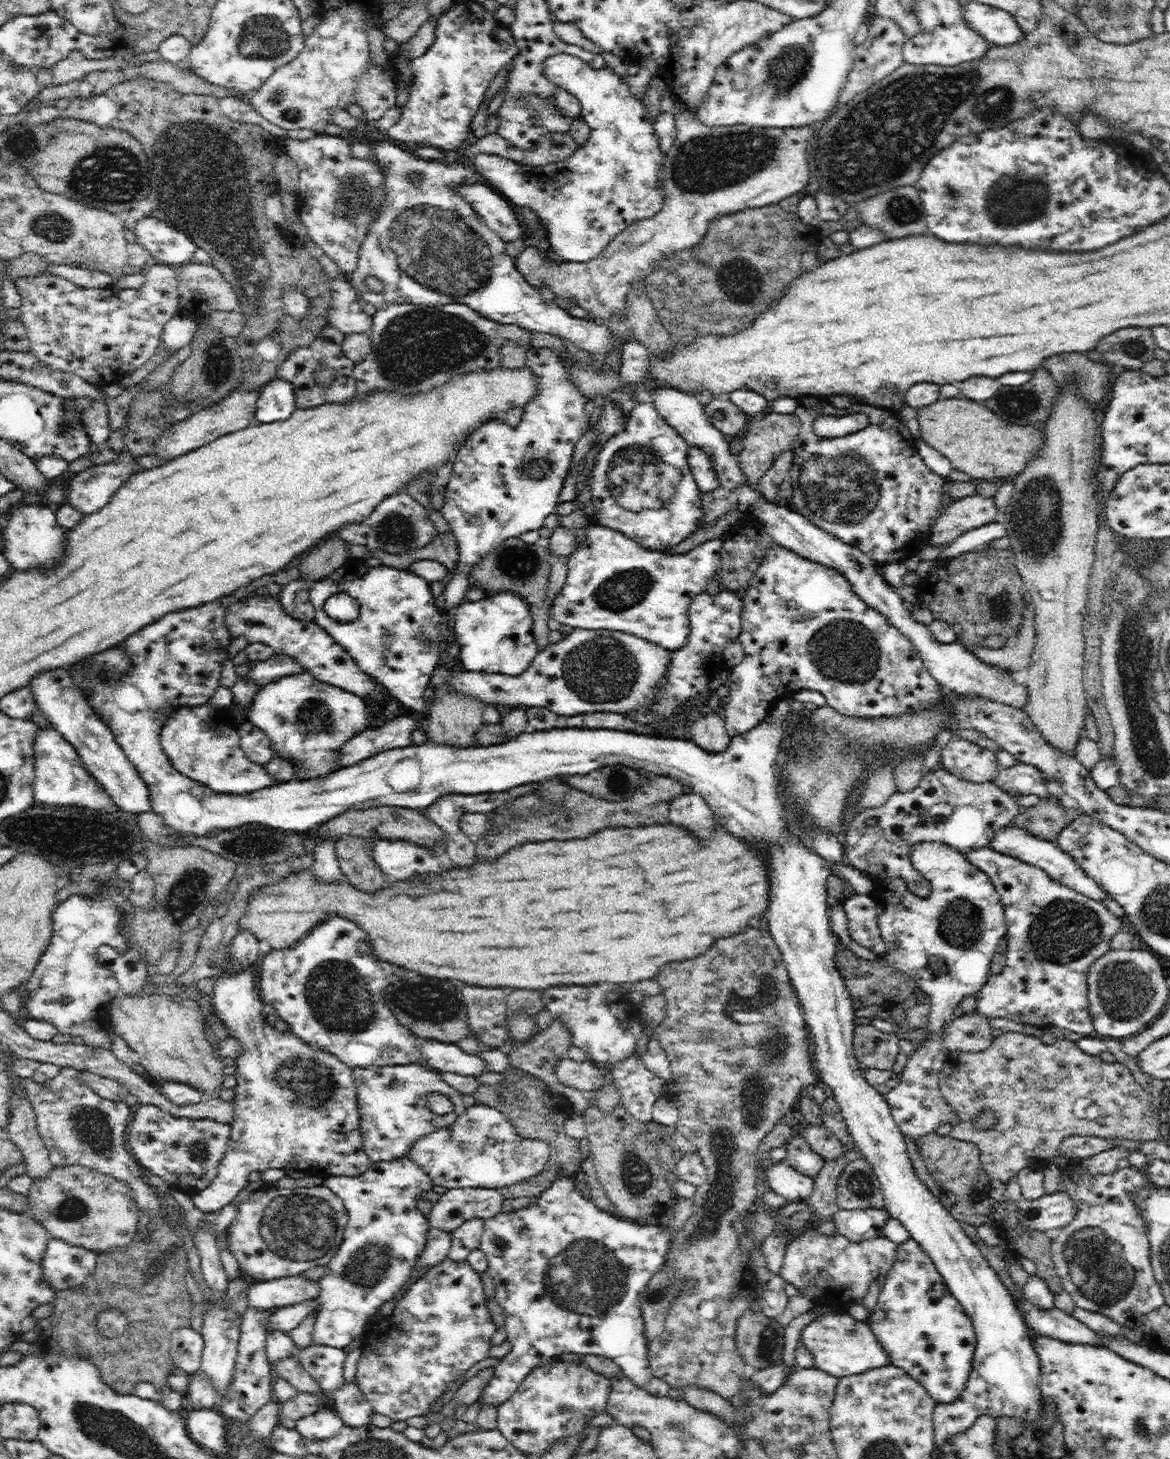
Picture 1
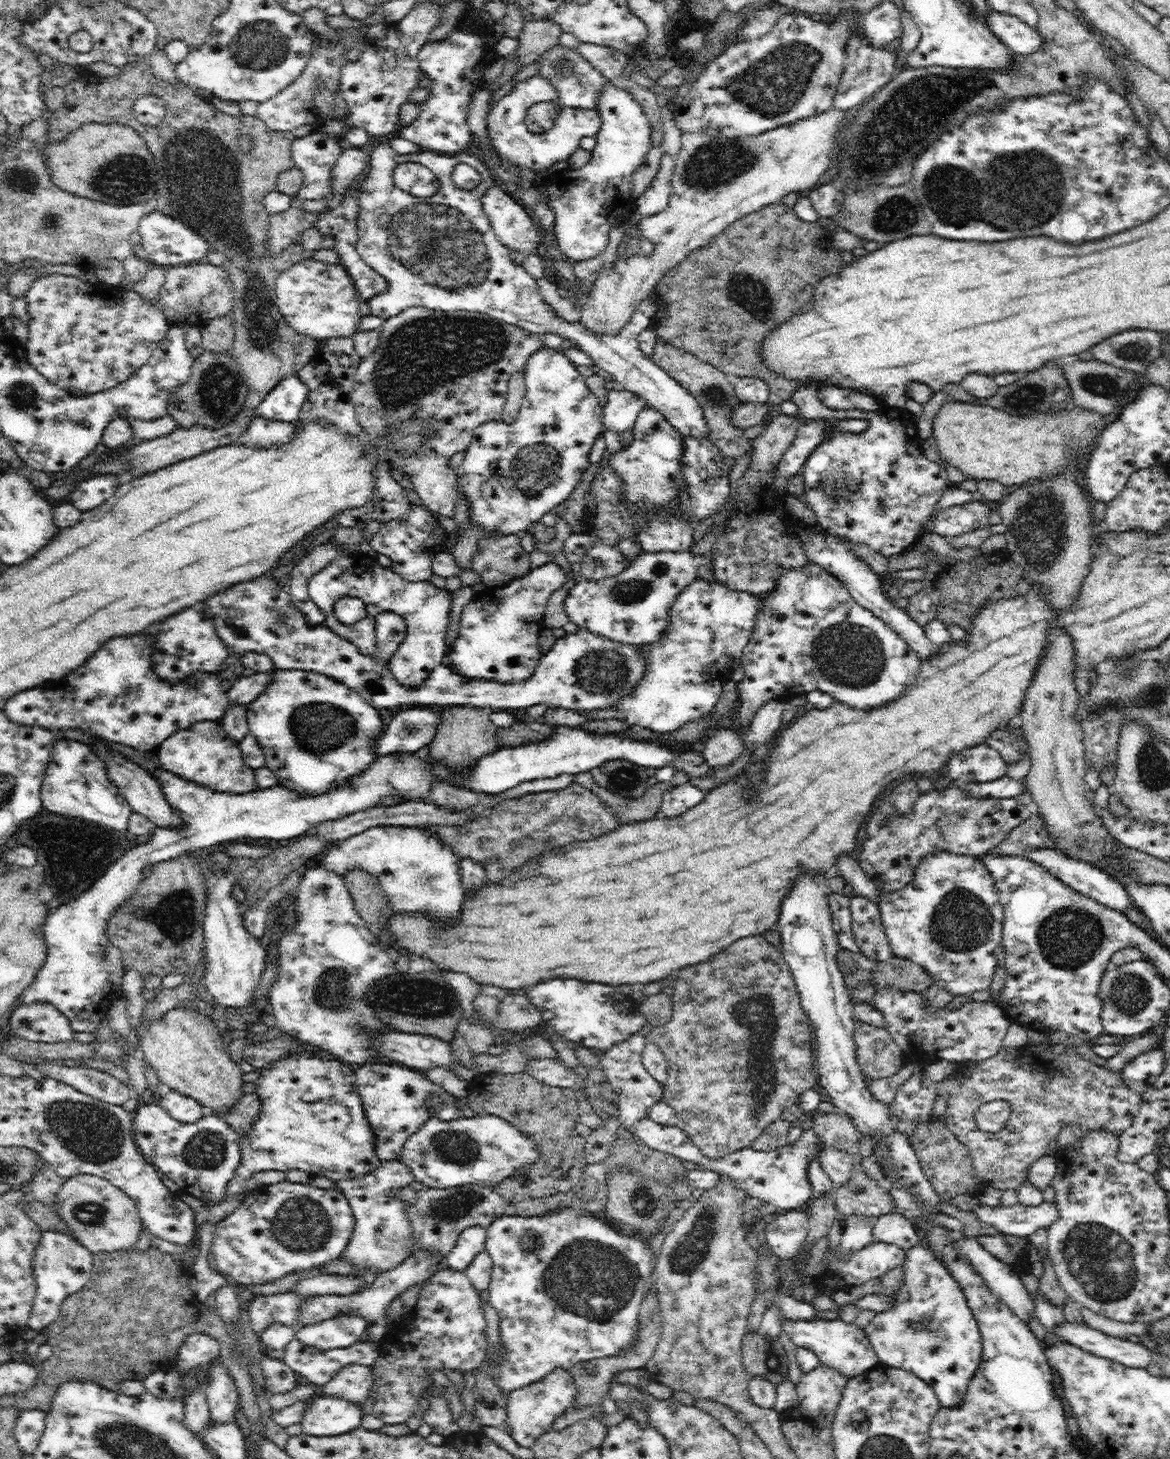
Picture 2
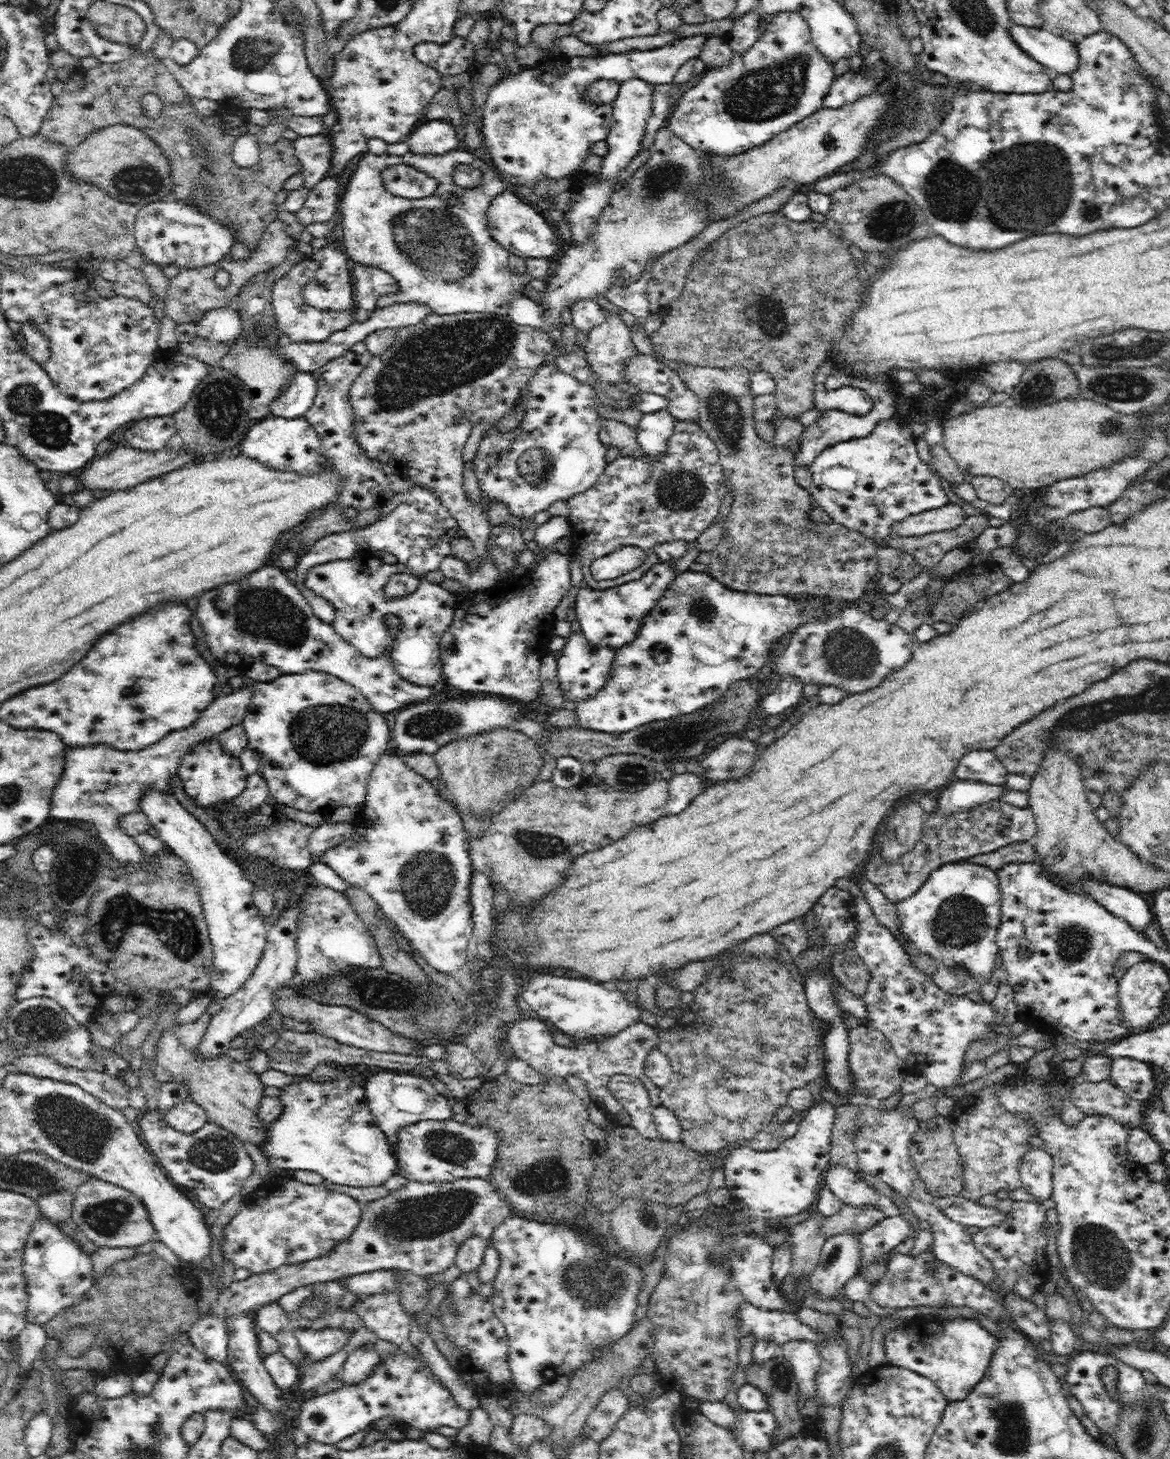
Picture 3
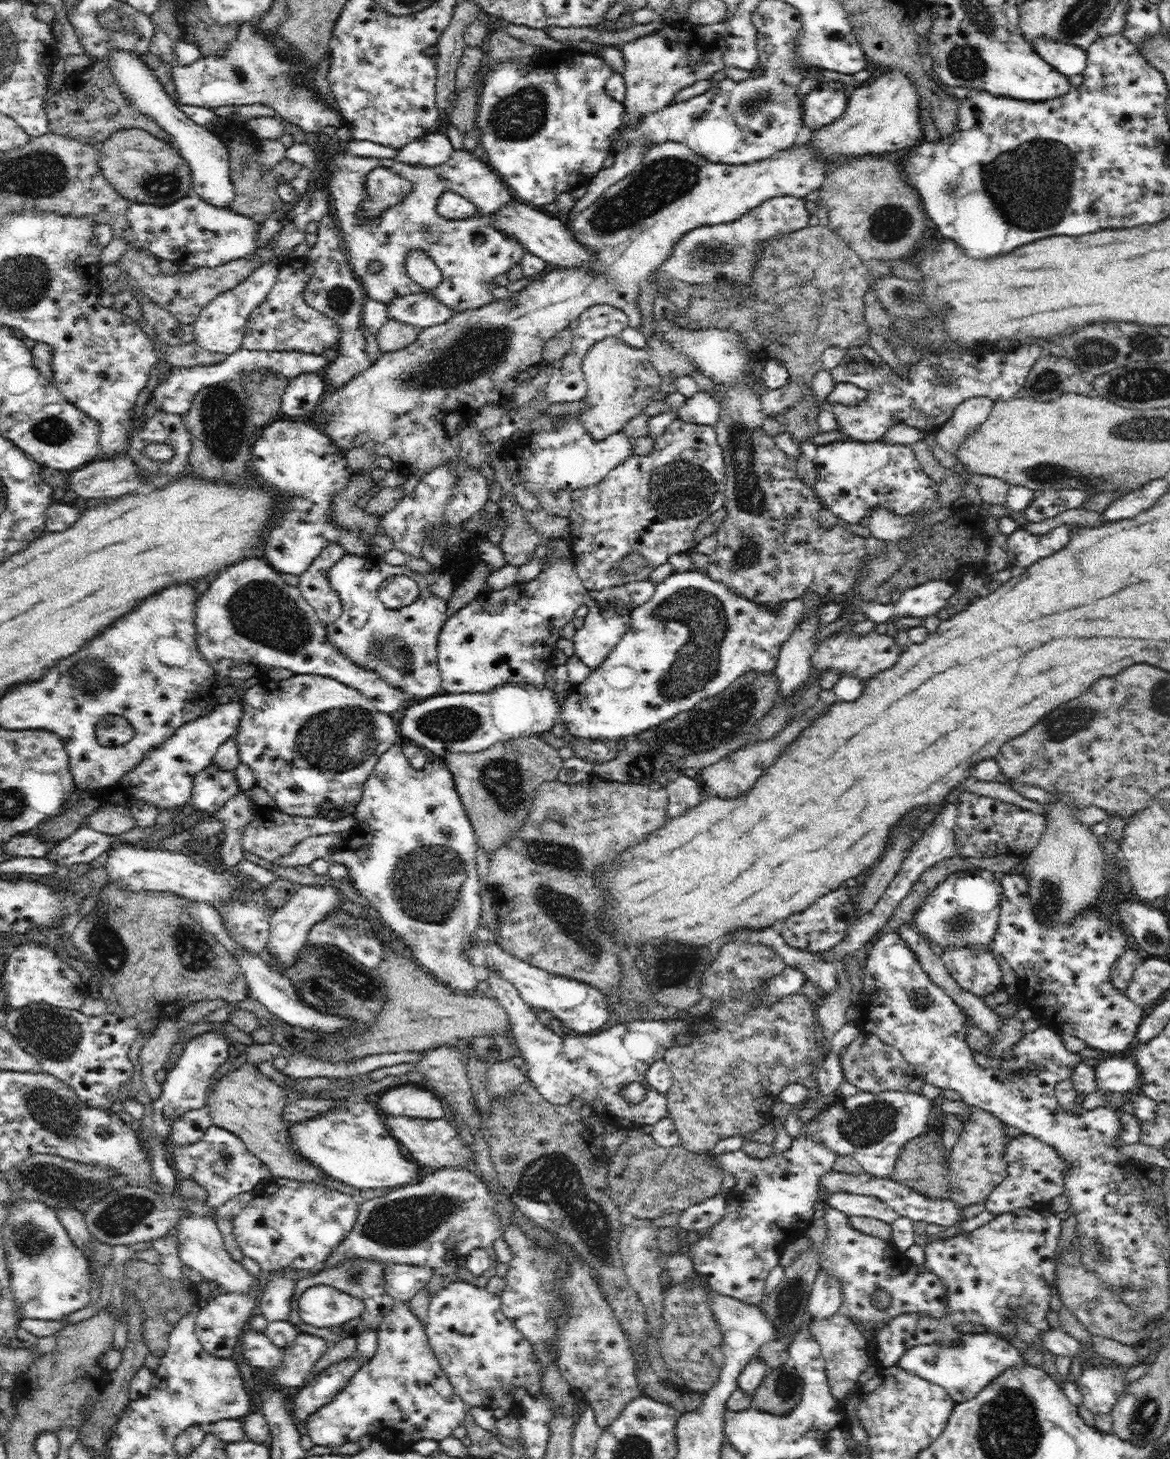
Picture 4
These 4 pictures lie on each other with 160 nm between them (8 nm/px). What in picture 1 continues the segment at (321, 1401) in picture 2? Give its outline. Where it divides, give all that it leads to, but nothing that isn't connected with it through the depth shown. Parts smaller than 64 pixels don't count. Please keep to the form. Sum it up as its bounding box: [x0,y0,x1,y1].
[295,1405,344,1442]

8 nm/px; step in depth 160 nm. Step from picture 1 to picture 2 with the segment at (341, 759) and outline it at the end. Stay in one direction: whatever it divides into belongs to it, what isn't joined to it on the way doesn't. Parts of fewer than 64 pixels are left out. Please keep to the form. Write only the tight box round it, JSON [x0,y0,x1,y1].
[372,706,442,756]

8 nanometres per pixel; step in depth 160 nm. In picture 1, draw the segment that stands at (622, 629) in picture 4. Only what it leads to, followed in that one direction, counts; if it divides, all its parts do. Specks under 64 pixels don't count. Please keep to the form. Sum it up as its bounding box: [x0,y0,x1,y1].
[550,524,723,651]

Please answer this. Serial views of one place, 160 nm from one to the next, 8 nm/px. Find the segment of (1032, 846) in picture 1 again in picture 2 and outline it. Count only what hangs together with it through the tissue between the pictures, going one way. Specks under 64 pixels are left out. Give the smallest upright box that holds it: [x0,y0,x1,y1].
[1026,847,1134,913]

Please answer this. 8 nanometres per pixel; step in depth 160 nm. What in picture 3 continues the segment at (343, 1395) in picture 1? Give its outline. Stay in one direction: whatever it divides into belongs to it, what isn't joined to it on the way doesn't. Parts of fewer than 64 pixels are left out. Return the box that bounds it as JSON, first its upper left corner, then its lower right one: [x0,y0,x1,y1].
[339,1343,381,1385]

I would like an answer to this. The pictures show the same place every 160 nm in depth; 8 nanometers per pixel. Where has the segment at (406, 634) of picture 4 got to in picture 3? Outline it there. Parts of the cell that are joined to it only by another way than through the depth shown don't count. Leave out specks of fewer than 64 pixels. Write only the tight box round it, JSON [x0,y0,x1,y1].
[305,551,457,686]

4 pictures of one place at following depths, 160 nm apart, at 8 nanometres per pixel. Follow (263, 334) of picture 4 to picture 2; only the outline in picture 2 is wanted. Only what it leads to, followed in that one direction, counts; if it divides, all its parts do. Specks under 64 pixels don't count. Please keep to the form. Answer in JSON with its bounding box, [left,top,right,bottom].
[275,258,363,342]

